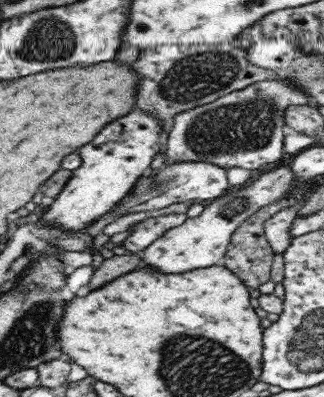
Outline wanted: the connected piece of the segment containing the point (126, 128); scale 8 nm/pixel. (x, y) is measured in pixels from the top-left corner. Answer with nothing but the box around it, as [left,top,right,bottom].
[39,109,167,232]

